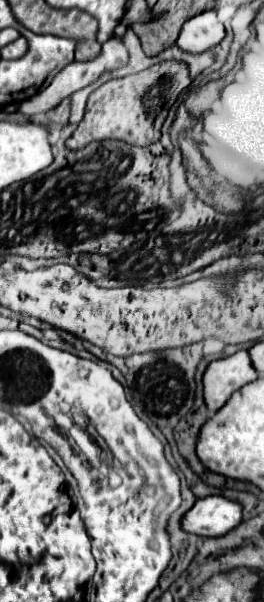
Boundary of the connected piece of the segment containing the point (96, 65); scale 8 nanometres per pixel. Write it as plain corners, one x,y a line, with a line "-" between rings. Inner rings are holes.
110,38
108,42
104,42
102,52
94,60
74,60
70,66
60,70
47,88
21,102
18,112
28,116
48,112
56,108
64,98
68,98
72,92
94,82
104,70
114,70
126,64
128,58
112,58
112,54
126,54
126,50
120,44
120,38

